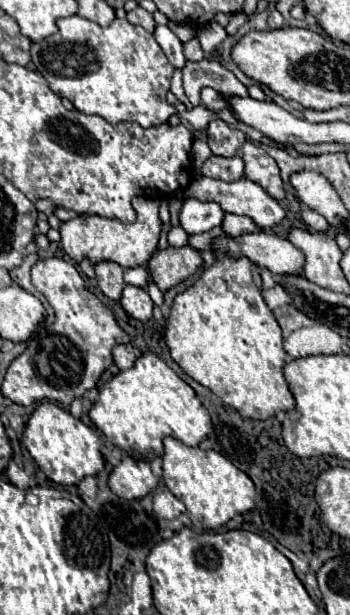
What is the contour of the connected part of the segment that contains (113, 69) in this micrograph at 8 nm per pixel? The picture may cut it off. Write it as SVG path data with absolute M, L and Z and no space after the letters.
M82 16L60 18L56 24L60 32L48 38L46 42L34 42L30 50L32 62L36 64L36 72L48 80L54 94L68 98L78 112L96 114L108 120L110 124L128 120L140 124L142 128L150 128L164 124L174 114L174 106L166 102L166 92L170 90L174 68L168 64L162 48L150 32L130 24L126 18L116 18L108 28L100 28L98 24Z

